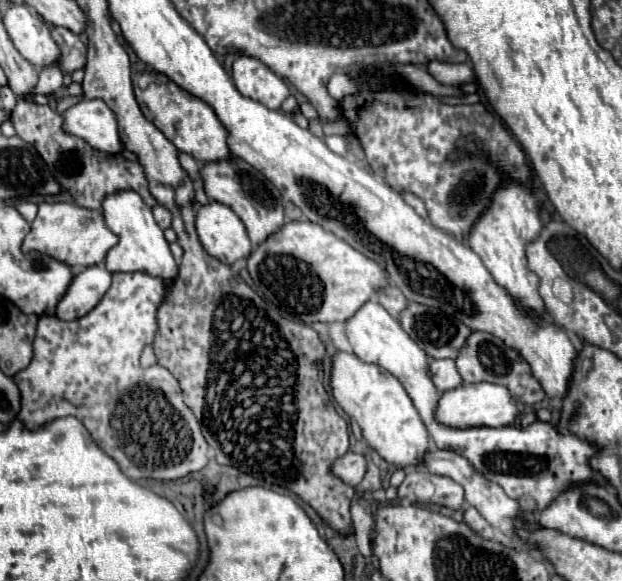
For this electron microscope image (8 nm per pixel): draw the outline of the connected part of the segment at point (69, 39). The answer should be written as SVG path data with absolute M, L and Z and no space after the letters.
M53 26L51 36L59 46L59 58L55 66L59 66L63 74L73 74L79 68L85 68L85 44L81 42L79 34L71 32L69 28Z

